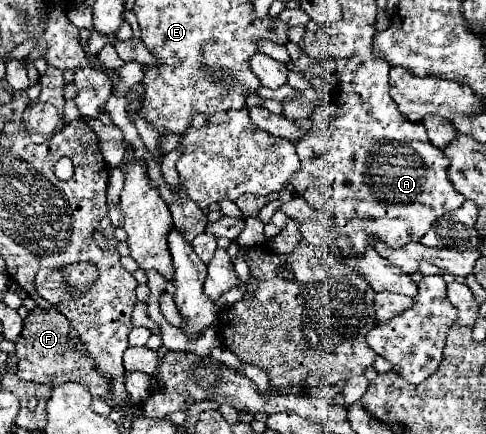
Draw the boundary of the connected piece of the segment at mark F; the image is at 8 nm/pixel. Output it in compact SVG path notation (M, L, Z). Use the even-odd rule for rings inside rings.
M36 307L24 319L24 329L20 339L16 341L18 355L18 377L24 381L36 381L44 385L62 385L68 381L76 381L84 385L94 397L110 399L110 379L106 379L98 367L94 367L94 359L82 351L76 343L70 341L70 321L60 315L54 307L42 309Z

